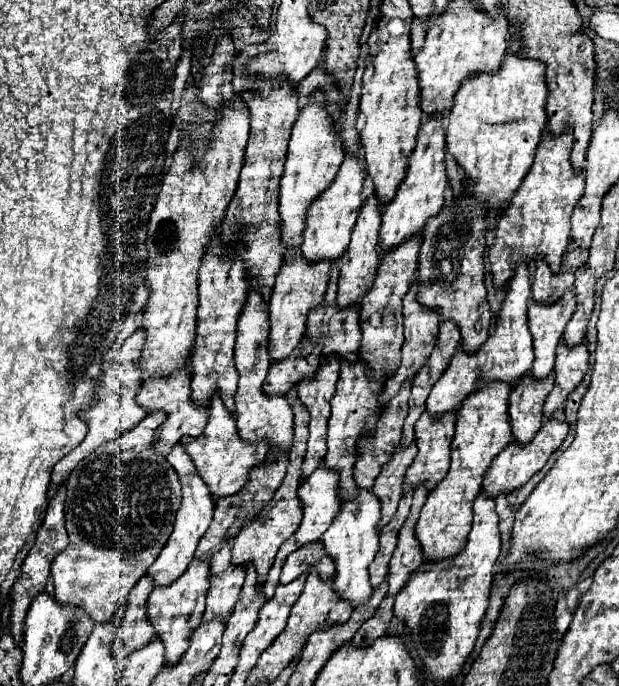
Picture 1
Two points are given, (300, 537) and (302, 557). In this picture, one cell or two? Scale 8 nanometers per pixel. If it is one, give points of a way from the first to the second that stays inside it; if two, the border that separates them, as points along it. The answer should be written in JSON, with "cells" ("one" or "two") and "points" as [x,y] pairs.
{"cells":"two","points":[[280,583],[284,561],[289,557],[289,554],[292,554],[297,548],[302,548],[304,545],[322,541]]}

